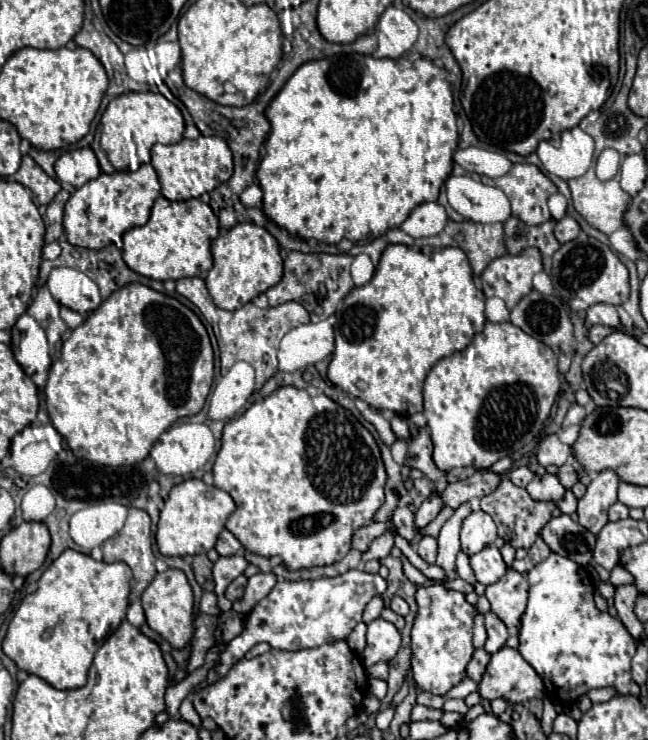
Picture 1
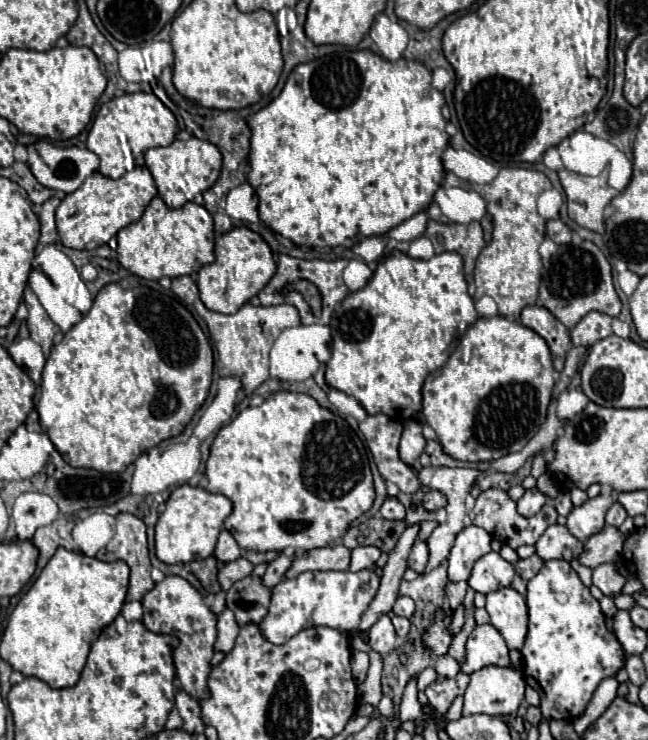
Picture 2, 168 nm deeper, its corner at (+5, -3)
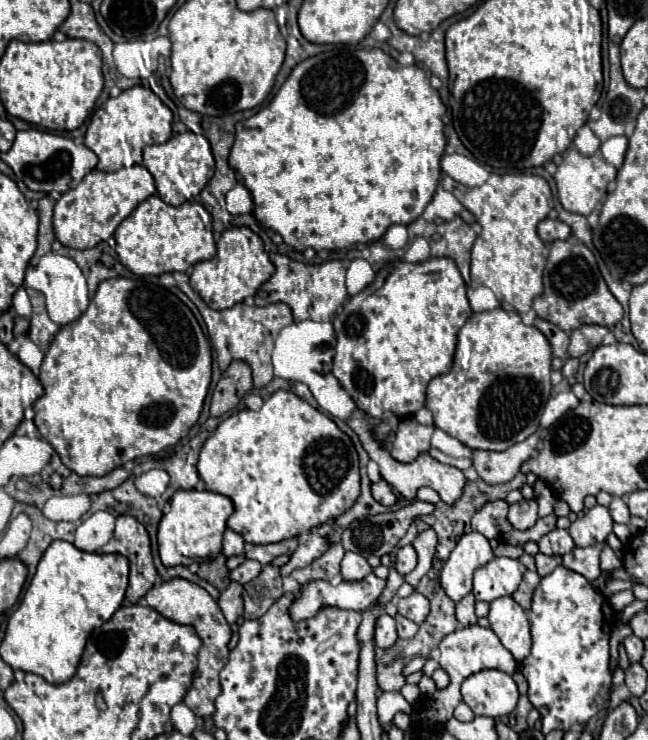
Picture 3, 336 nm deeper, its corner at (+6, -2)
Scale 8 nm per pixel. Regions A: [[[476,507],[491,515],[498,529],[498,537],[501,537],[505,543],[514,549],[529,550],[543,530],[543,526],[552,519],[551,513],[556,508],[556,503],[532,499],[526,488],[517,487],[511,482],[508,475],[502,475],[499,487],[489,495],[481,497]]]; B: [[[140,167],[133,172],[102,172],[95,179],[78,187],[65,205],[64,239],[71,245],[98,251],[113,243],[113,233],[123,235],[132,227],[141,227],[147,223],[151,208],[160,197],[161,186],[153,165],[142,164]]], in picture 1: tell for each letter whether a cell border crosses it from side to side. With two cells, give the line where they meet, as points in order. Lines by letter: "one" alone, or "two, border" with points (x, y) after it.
A: one
B: one

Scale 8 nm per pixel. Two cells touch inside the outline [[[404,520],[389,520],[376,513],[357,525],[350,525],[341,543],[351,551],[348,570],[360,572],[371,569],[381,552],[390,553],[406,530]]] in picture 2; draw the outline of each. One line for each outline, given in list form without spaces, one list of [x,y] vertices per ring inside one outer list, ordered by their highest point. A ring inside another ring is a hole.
[[[376,513],[362,523],[350,525],[341,543],[350,551],[359,546],[374,546],[381,552],[390,553],[406,527],[404,520],[389,520]]]
[[[359,546],[351,551],[351,560],[348,570],[350,572],[360,572],[360,570],[371,569],[378,560],[381,551],[374,546]]]

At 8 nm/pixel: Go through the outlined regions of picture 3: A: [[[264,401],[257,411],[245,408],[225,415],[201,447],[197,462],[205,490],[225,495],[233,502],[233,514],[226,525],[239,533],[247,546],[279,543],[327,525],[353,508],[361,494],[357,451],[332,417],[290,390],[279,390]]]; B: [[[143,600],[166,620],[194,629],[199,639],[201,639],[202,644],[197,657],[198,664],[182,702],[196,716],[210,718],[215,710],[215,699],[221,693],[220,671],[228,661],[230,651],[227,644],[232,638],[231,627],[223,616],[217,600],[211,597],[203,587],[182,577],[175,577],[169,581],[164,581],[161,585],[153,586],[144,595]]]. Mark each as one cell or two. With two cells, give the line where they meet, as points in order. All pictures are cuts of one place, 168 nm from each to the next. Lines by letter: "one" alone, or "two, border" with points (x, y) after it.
A: one
B: one

